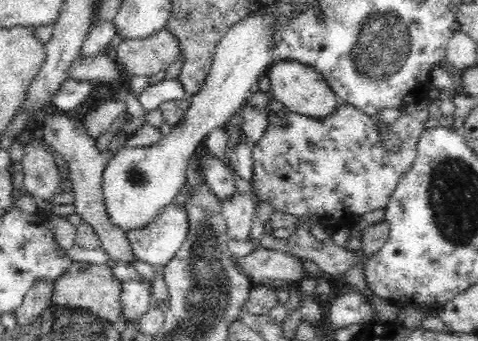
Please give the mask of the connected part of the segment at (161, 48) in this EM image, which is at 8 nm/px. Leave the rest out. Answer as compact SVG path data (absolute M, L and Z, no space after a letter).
M162 29L146 38L123 39L111 50L119 69L130 80L134 76L152 76L165 71L181 56L179 40Z

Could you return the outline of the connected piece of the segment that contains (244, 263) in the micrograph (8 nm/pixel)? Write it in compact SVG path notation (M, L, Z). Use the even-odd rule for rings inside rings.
M254 249L235 260L239 269L257 284L265 278L285 280L288 284L294 284L308 276L302 265L302 258L279 250Z

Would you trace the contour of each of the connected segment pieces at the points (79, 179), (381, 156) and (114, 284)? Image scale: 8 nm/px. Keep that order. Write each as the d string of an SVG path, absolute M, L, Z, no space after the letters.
M46 113L43 123L43 140L52 150L62 155L69 168L69 178L74 193L75 213L80 216L82 222L89 224L100 237L101 248L109 254L109 258L120 263L130 265L136 258L132 247L126 238L126 233L116 227L108 216L103 197L102 177L106 164L116 152L100 152L96 148L96 139L88 134L82 120L77 115L69 113Z
M343 103L324 118L307 117L284 108L277 114L269 109L266 132L253 148L254 170L252 192L256 202L269 202L276 211L297 216L300 223L308 218L308 228L323 225L331 233L355 223L363 214L385 209L403 174L412 166L418 154L418 142L424 132L424 121L419 115L400 115L401 141L399 152L388 152L382 147L382 139L376 130L378 120L373 120L355 106Z
M74 264L68 267L66 273L59 276L53 285L53 301L57 305L81 306L84 310L92 311L92 314L100 315L100 318L108 322L120 322L124 318L122 313L122 285L114 277L113 268L104 264Z

